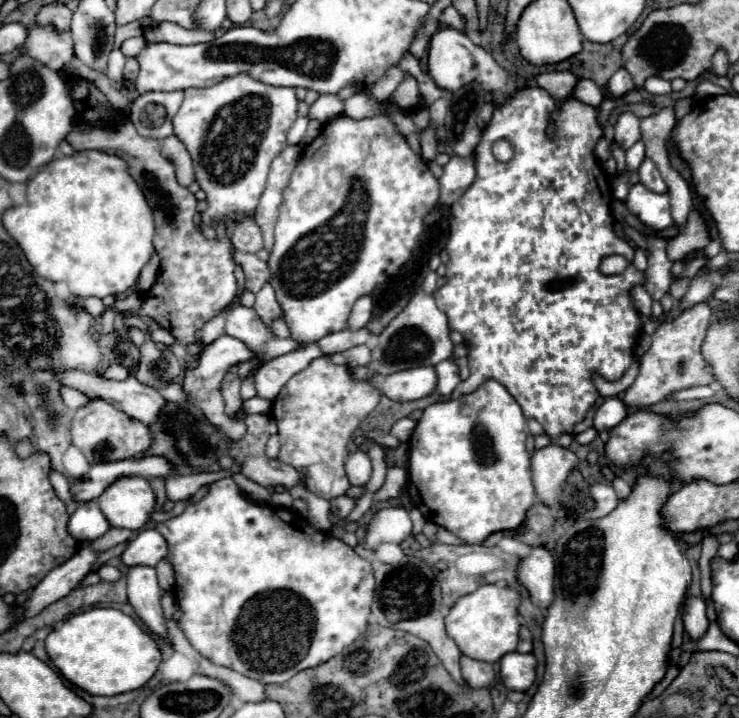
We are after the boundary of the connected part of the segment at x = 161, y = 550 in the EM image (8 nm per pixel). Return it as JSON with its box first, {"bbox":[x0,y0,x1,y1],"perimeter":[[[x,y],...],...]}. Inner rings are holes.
{"bbox":[122,529,168,565],"perimeter":[[[142,529],[134,541],[130,541],[128,549],[122,553],[122,561],[126,565],[156,565],[160,559],[168,555],[168,543],[162,533],[156,529]]]}

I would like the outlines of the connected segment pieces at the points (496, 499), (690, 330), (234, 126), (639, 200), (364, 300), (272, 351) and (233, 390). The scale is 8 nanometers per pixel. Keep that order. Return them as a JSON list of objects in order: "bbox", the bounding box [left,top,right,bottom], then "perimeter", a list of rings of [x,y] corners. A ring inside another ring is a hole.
[{"bbox":[408,381,536,545],"perimeter":[[[484,381],[474,393],[438,401],[424,409],[408,445],[408,493],[430,523],[436,523],[464,543],[480,545],[490,533],[516,529],[534,505],[536,493],[530,479],[530,455],[526,451],[526,417],[514,397],[498,381]]]},{"bbox":[624,301,712,407],"perimeter":[[[702,301],[696,307],[684,311],[678,319],[674,319],[670,323],[662,323],[656,329],[656,333],[652,335],[650,349],[640,359],[640,373],[638,373],[636,381],[624,393],[624,403],[628,407],[650,407],[650,405],[666,399],[674,391],[712,383],[712,373],[700,351],[702,341],[706,337],[710,313],[712,313],[712,309],[708,307],[708,301]]]},{"bbox":[174,73,298,225],"perimeter":[[[238,73],[226,77],[224,81],[206,87],[206,89],[186,89],[180,111],[174,115],[174,135],[186,145],[194,161],[196,181],[206,191],[208,209],[202,213],[204,225],[210,225],[212,219],[234,217],[234,215],[252,215],[260,195],[264,193],[270,163],[286,147],[286,133],[298,117],[298,99],[294,87],[274,87],[262,81],[256,81],[248,73]]]},{"bbox":[626,183,672,231],"perimeter":[[[642,183],[630,187],[626,197],[626,207],[650,229],[660,231],[672,223],[670,217],[670,197],[648,191]]]},{"bbox":[348,297,372,331],"perimeter":[[[360,297],[360,301],[356,301],[356,305],[352,307],[352,317],[348,319],[348,329],[350,331],[358,331],[362,327],[366,327],[366,323],[372,317],[372,297]]]},{"bbox":[224,305,298,361],"perimeter":[[[242,305],[234,307],[226,315],[224,333],[236,339],[242,339],[254,351],[254,355],[262,355],[264,361],[270,361],[274,357],[280,357],[288,351],[298,349],[298,341],[278,339],[266,329],[266,325],[258,319],[254,309],[248,309]]]},{"bbox":[222,367,242,419],"perimeter":[[[232,367],[222,381],[222,397],[224,397],[228,417],[240,419],[238,413],[242,409],[242,399],[240,399],[240,379],[236,375],[236,367]]]}]

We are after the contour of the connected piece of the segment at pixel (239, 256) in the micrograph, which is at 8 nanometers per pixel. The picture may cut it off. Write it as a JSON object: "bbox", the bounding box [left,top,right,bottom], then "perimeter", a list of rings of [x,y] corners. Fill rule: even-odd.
{"bbox":[234,251,270,293],"perimeter":[[[234,251],[234,261],[238,265],[242,265],[242,269],[246,273],[246,291],[258,293],[270,281],[268,263],[262,261],[262,259],[258,259],[256,255]]]}

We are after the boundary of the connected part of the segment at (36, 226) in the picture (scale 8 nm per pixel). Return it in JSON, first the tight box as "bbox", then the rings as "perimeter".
{"bbox":[2,151,154,299],"perimeter":[[[76,151],[70,157],[50,161],[28,181],[26,203],[8,209],[2,221],[20,249],[24,249],[36,273],[50,281],[68,283],[70,291],[78,297],[94,295],[104,299],[106,295],[120,295],[134,289],[142,267],[154,255],[152,209],[148,209],[140,185],[132,181],[128,165],[110,153]]]}

